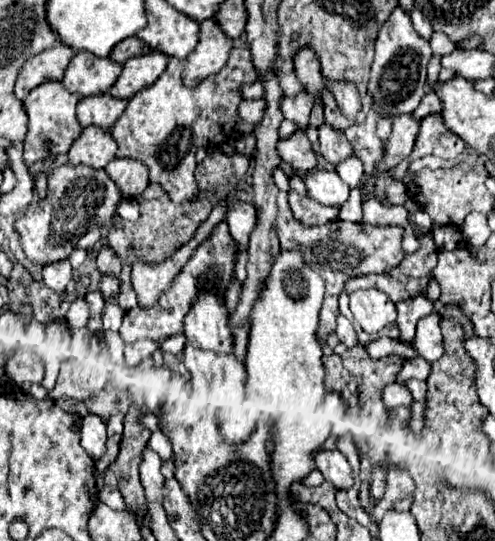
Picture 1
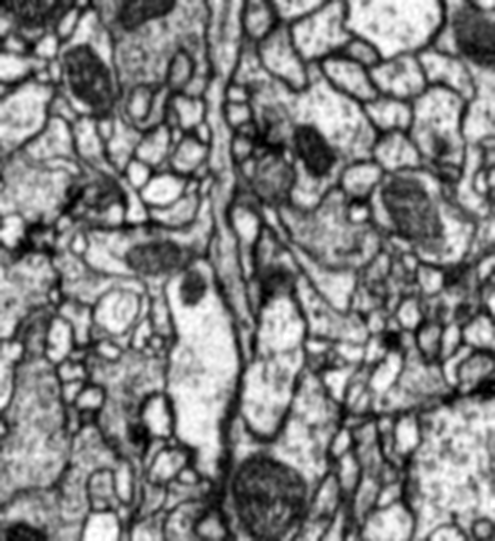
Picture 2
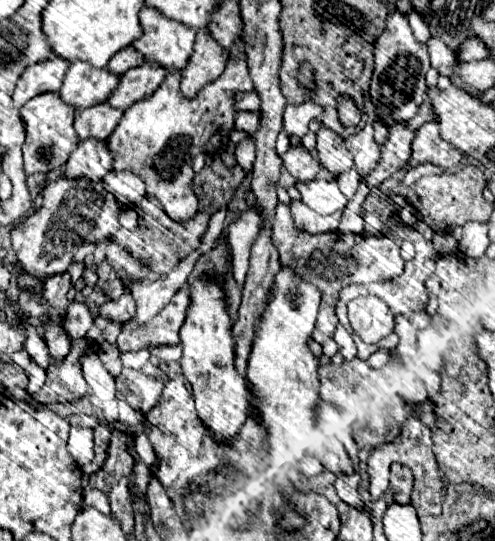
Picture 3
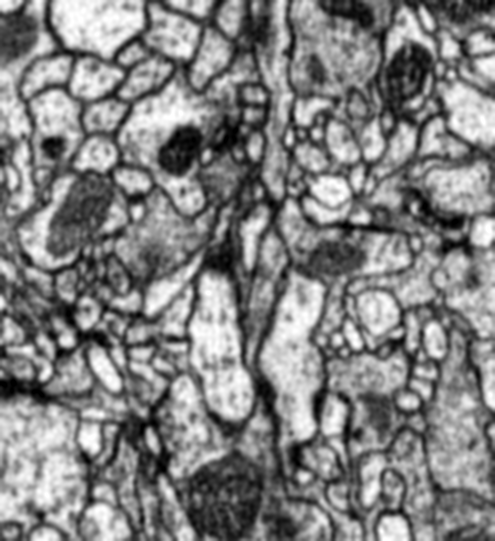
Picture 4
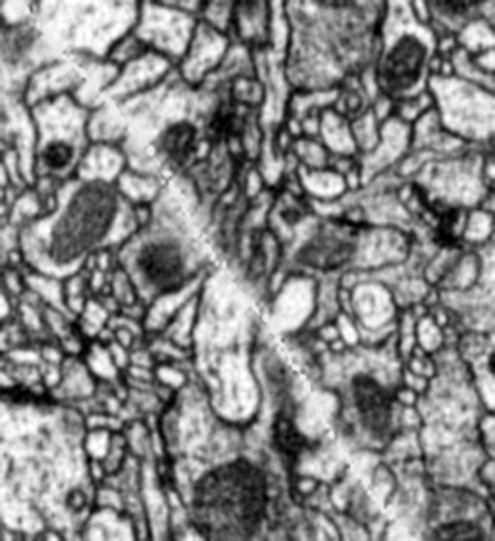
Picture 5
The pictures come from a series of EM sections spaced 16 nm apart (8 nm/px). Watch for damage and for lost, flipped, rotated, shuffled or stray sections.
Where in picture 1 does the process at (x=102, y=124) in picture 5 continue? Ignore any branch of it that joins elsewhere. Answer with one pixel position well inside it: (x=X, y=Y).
(x=102, y=110)

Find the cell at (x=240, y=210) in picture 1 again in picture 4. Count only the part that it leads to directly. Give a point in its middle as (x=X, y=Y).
(x=257, y=221)

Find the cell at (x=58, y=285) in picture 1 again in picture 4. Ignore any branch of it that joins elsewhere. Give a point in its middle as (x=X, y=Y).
(x=65, y=282)

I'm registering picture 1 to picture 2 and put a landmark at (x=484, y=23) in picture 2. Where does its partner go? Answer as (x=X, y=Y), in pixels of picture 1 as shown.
(x=4, y=21)

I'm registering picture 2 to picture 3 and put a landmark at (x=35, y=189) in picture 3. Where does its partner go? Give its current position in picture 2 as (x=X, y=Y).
(x=451, y=182)

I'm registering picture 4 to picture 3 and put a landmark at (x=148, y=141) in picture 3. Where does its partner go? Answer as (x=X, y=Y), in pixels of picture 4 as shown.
(x=156, y=134)

